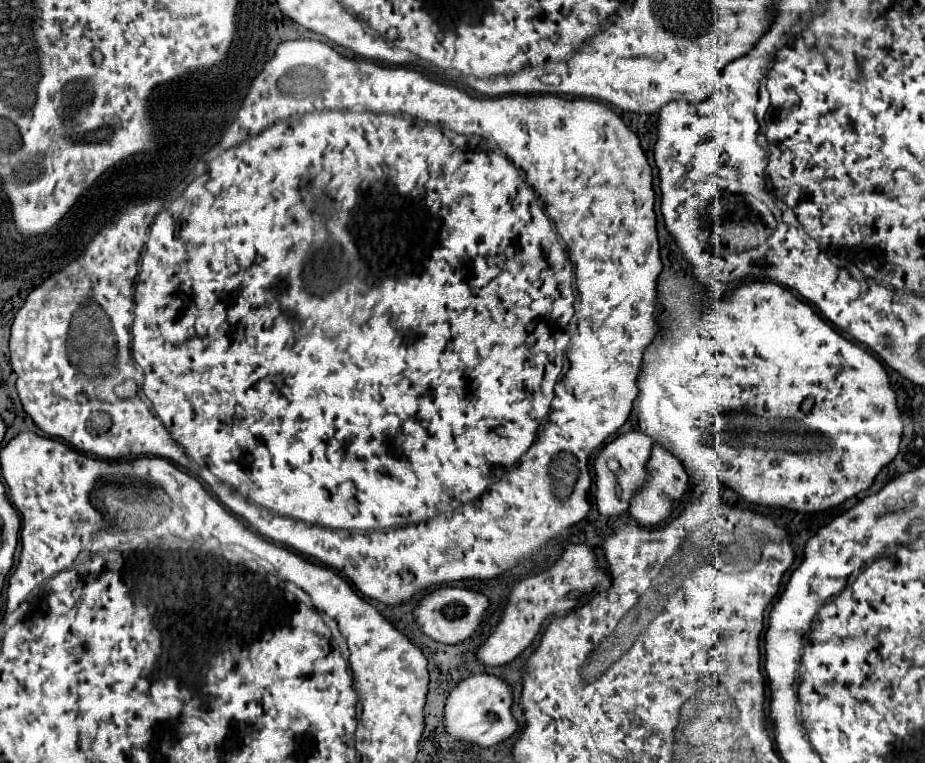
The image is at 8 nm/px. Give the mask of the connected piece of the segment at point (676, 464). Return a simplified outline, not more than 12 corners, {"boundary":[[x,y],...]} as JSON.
{"boundary":[[653,445],[629,501],[639,525],[663,523],[687,491],[683,463]]}

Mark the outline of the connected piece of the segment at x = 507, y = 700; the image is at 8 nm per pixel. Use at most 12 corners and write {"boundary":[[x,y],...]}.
{"boundary":[[481,673],[457,683],[445,733],[493,747],[517,731],[511,687]]}

